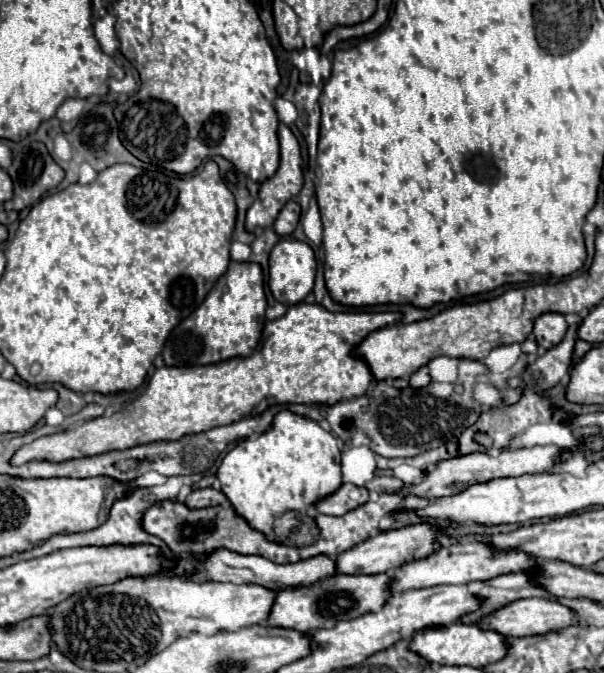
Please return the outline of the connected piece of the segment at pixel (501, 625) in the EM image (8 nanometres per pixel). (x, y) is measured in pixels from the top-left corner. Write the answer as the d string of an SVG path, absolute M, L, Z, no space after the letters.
M524 598L524 600L514 600L498 610L494 610L488 616L482 616L476 622L482 630L494 630L502 636L516 638L516 636L534 636L534 634L546 634L552 630L562 630L570 624L576 624L576 616L562 604L544 600L544 598Z

